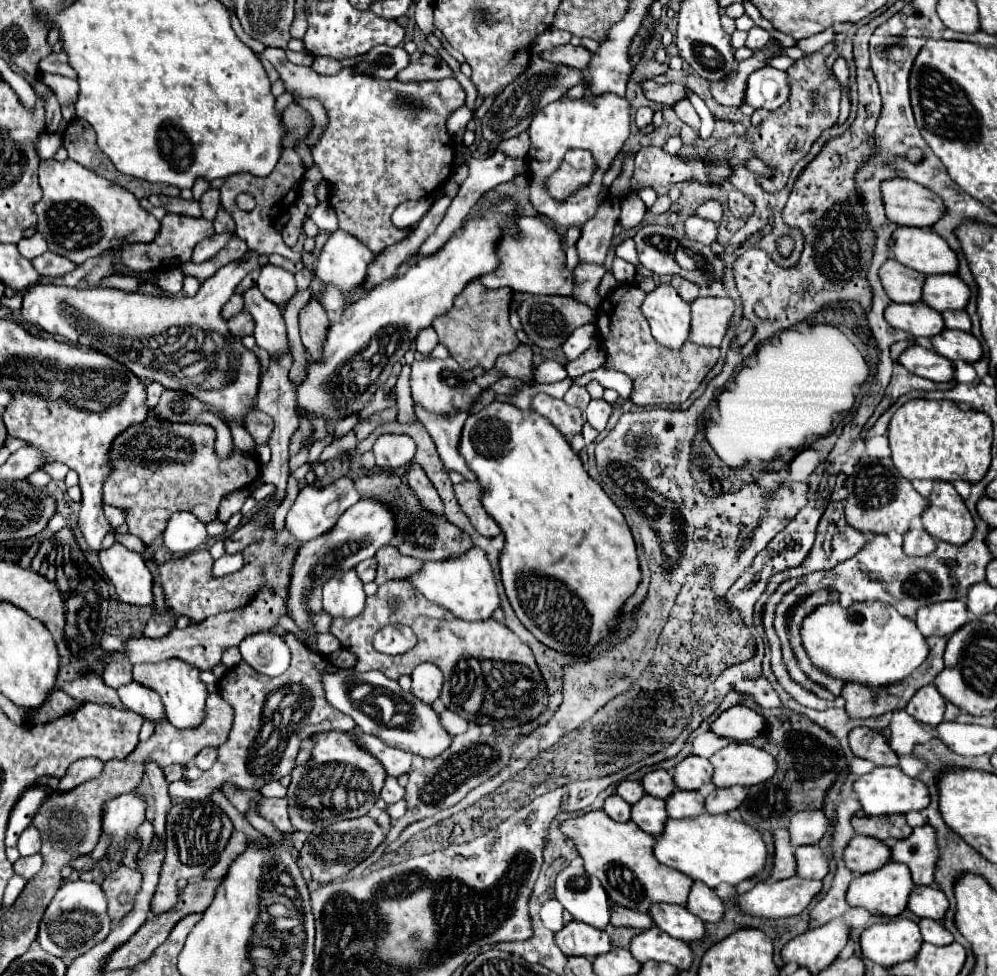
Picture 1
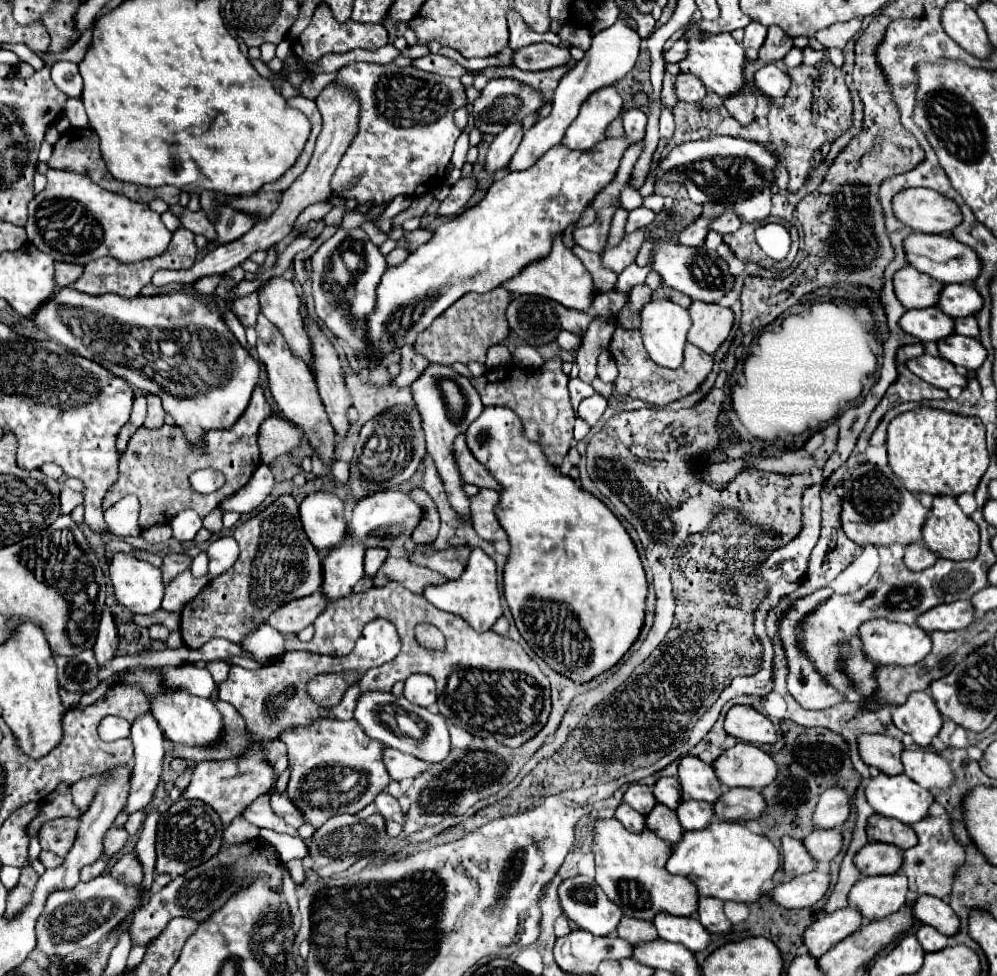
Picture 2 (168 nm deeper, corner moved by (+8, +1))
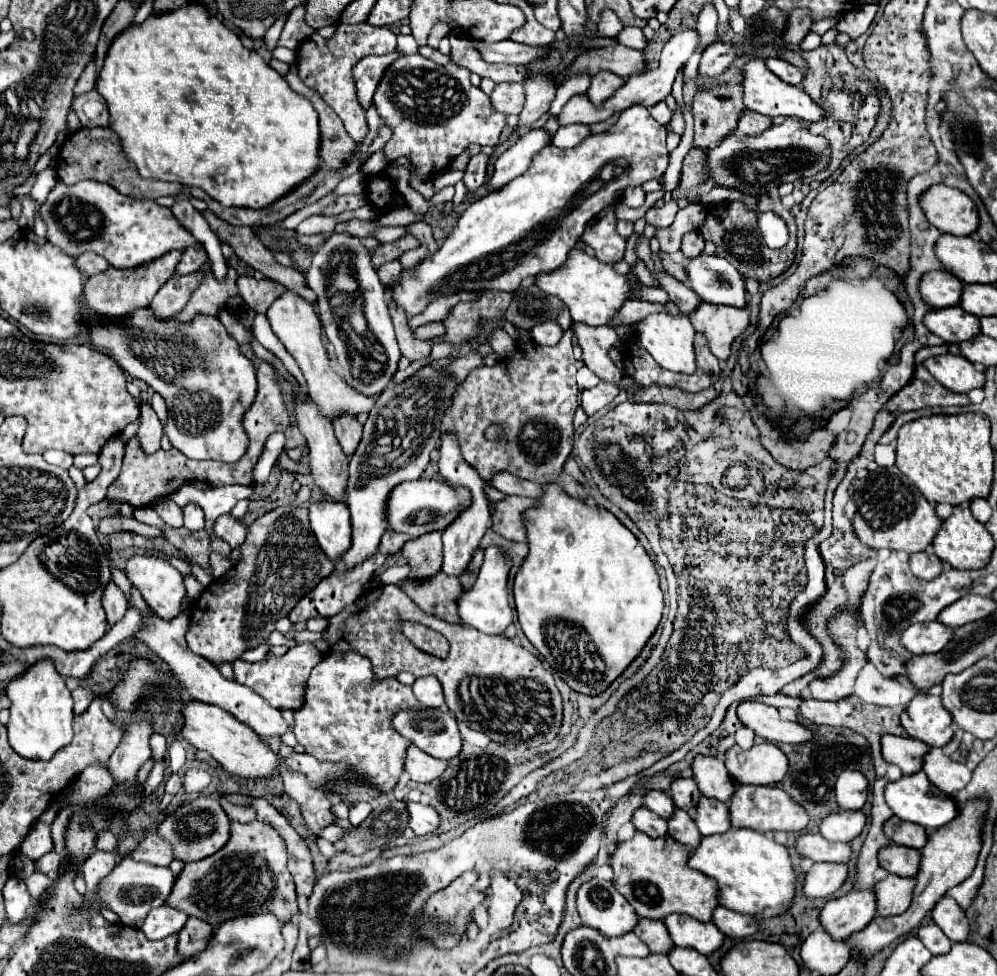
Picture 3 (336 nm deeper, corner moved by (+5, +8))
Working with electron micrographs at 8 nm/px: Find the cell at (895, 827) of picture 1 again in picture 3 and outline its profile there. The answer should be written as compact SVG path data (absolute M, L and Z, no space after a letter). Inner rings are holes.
M904 822L902 828L898 828L892 838L890 838L894 844L900 844L900 846L908 846L908 848L916 848L920 850L928 836L926 836L926 830L922 826L916 826L916 824L910 824L910 822Z

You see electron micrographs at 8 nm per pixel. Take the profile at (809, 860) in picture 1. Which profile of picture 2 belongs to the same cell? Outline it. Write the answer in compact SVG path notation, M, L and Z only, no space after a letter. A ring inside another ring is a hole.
M815 829L803 845L817 863L827 865L841 851L841 833L839 829Z

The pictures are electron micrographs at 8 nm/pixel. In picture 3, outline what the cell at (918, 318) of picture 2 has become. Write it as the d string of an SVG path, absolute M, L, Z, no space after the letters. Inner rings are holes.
M960 306L936 308L924 316L926 328L946 340L948 344L960 344L980 336L978 316L966 314Z

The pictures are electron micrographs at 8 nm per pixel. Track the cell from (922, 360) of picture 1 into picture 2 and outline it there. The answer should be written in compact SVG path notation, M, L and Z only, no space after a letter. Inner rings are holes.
M921 355L915 359L909 359L907 369L915 373L919 379L931 383L933 387L939 389L951 389L951 387L965 387L967 379L957 373L955 365L945 361L943 357L933 357L933 355Z

